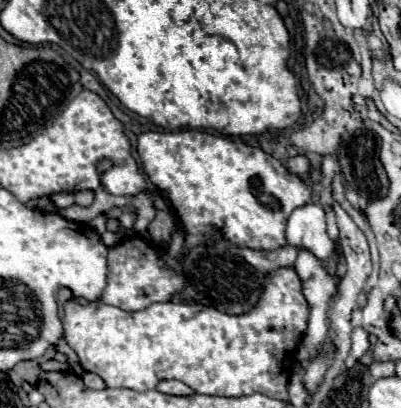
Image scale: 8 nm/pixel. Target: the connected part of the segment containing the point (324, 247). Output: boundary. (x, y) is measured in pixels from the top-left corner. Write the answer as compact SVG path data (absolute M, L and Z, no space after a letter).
M309 202L291 212L287 220L287 244L307 248L321 260L327 260L327 256L335 252L335 244L325 232L325 214L321 204Z

